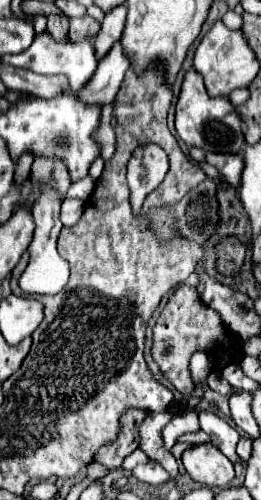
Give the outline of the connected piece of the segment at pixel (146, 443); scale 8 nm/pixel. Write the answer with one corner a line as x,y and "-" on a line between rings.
169,411
149,414
139,428
141,438
141,445
139,445
139,447
141,447
141,449
145,447
143,451
145,451
155,463
159,463
159,465
171,475
171,479
175,479
177,473
179,473
179,465
177,465
175,457
163,447
161,437
163,427
171,421
172,417
173,415

